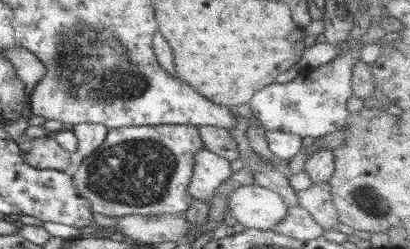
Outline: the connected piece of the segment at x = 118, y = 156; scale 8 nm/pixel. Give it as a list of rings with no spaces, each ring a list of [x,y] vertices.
[[[123,126],[108,129],[103,144],[83,160],[72,179],[77,190],[91,202],[93,214],[98,213],[111,218],[131,214],[147,217],[158,214],[184,214],[195,199],[188,191],[188,186],[196,165],[196,152],[203,149],[204,144],[196,126]]]

